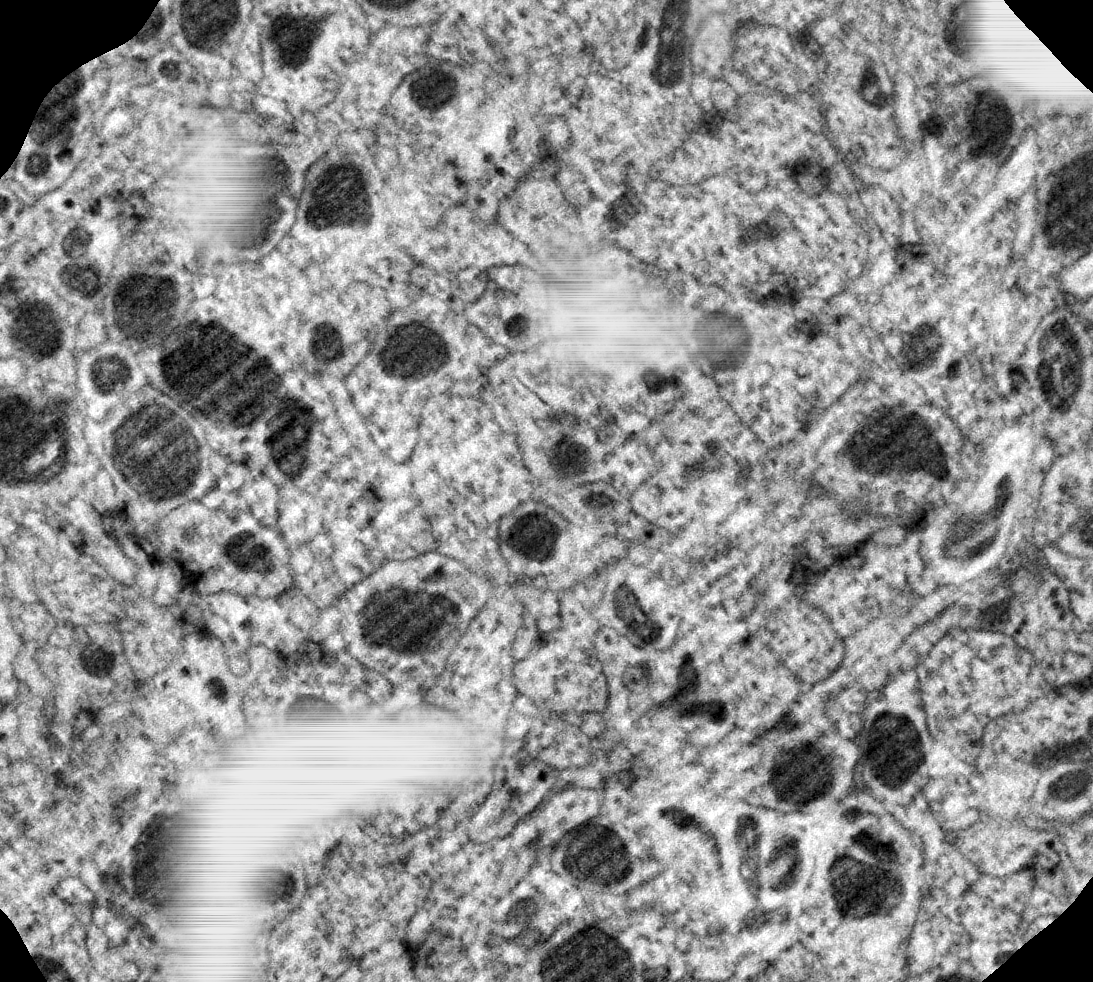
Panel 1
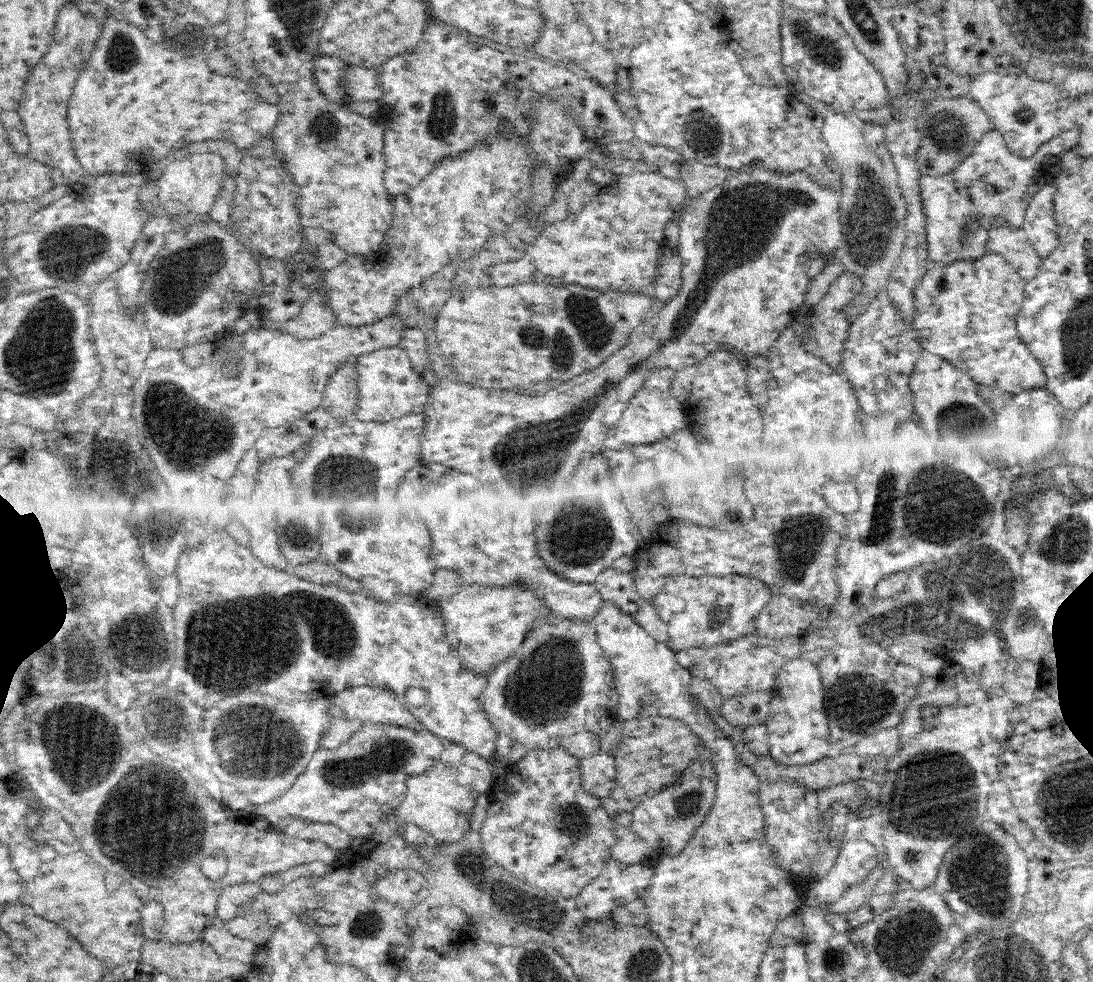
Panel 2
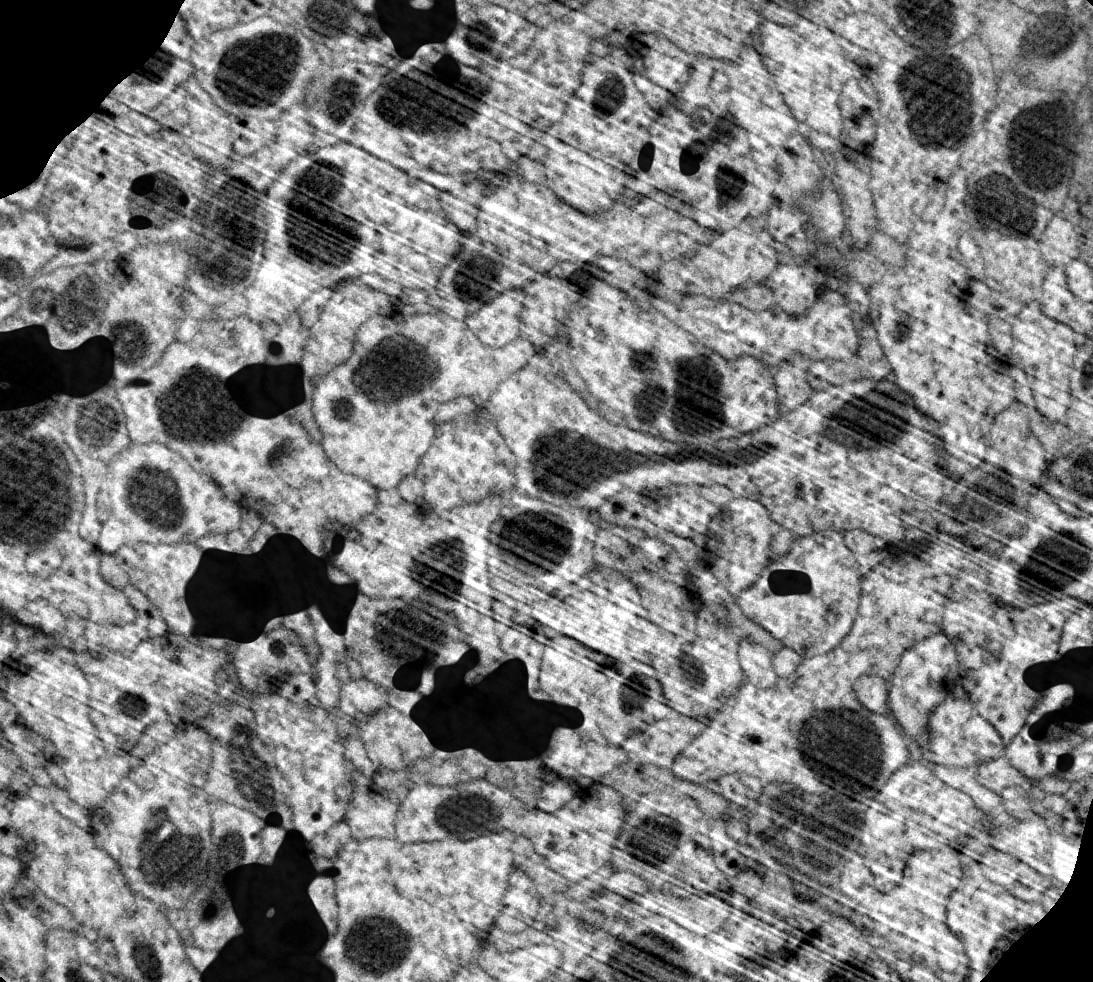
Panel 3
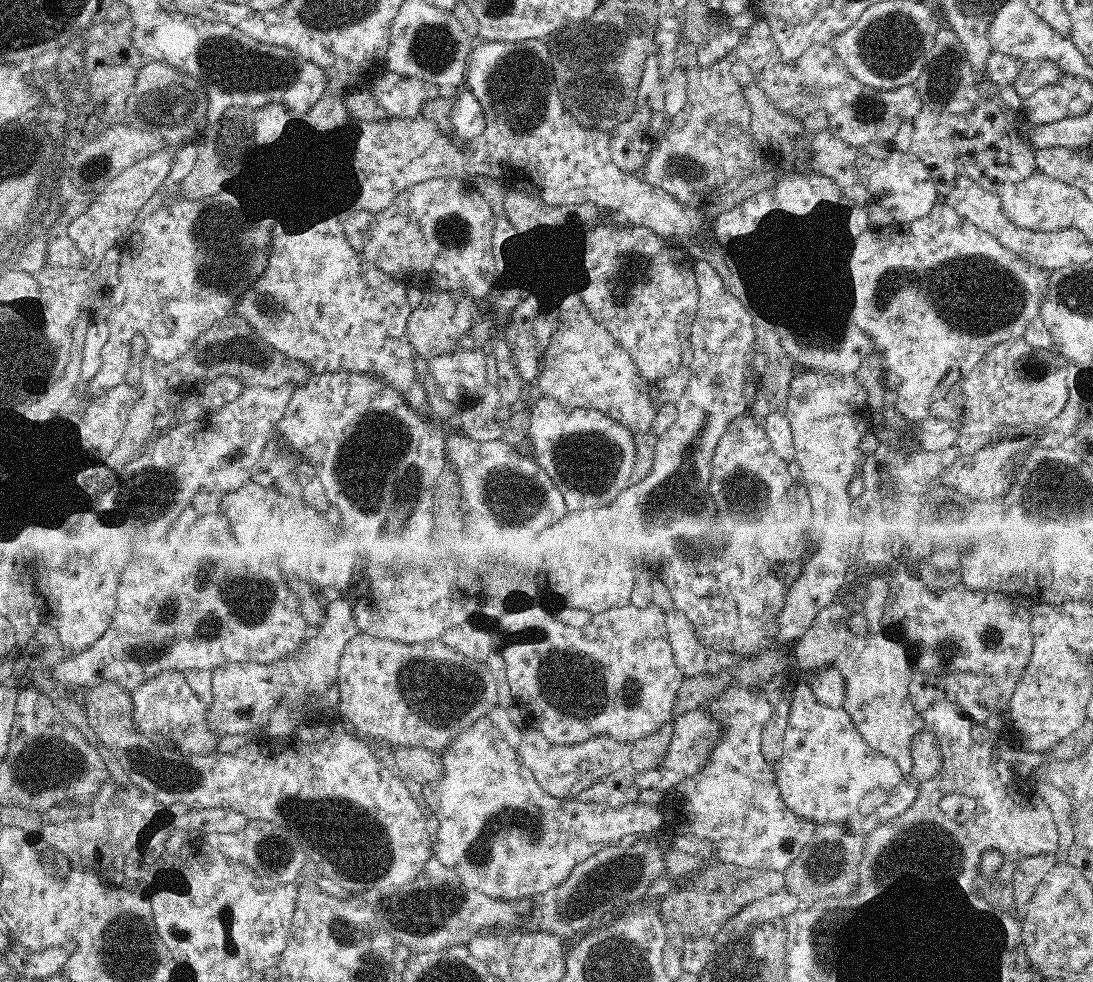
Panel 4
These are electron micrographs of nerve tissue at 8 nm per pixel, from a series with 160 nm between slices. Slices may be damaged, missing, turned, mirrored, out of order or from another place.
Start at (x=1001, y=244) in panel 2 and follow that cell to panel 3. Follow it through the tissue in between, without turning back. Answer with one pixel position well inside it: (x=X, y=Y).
(x=1075, y=640)

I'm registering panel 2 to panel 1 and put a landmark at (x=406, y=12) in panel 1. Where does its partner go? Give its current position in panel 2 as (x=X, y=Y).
(x=97, y=255)

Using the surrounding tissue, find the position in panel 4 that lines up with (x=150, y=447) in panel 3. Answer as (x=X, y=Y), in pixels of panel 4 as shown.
(x=798, y=807)

